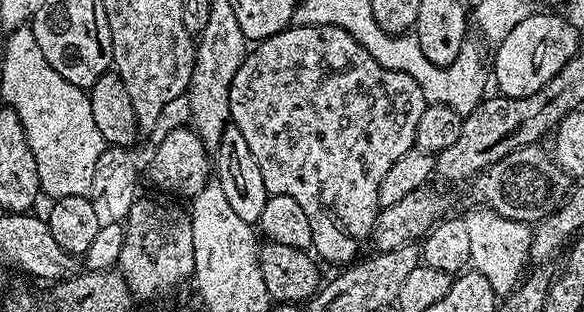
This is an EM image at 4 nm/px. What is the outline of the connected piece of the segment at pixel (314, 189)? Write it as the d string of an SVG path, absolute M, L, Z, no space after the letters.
M291 24L288 28L278 31L278 35L270 35L266 40L259 42L255 46L256 49L245 56L244 61L238 67L238 71L234 75L234 83L230 83L230 121L235 129L242 131L242 136L245 137L247 145L250 147L250 152L254 154L254 159L258 163L258 167L262 170L262 183L266 183L266 191L270 195L290 195L290 199L295 199L302 207L302 212L306 214L306 219L310 223L310 235L312 236L312 249L315 256L321 262L329 261L335 267L344 267L349 263L357 260L358 254L356 252L360 249L360 241L367 242L372 235L372 228L376 223L376 217L380 214L380 184L382 179L386 176L386 171L390 171L390 167L397 161L402 159L402 155L406 155L406 151L410 151L416 144L416 132L418 131L418 119L422 119L422 111L426 104L424 96L422 95L422 87L418 87L418 83L414 83L414 79L410 75L406 75L402 71L390 71L386 67L382 67L382 63L378 63L378 59L374 59L374 55L370 55L370 51L366 51L358 43L358 39L354 39L354 35L350 35L342 27L334 27L333 25L314 25L314 26L300 26Z

